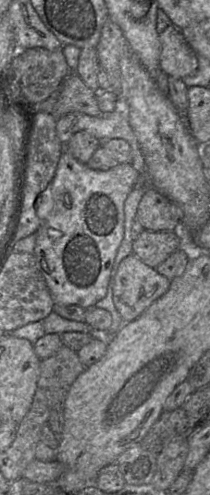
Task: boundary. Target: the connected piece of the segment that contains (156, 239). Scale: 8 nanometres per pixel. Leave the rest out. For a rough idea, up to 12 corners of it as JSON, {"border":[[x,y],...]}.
{"border":[[144,229],[132,253],[156,268],[179,248],[178,229]]}

